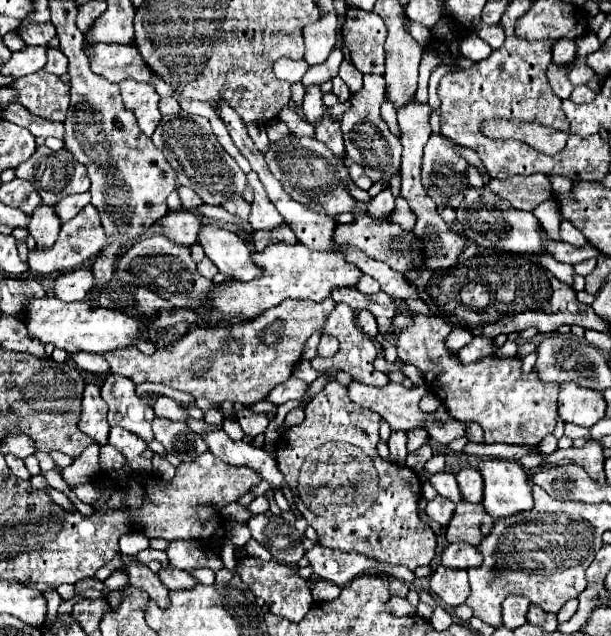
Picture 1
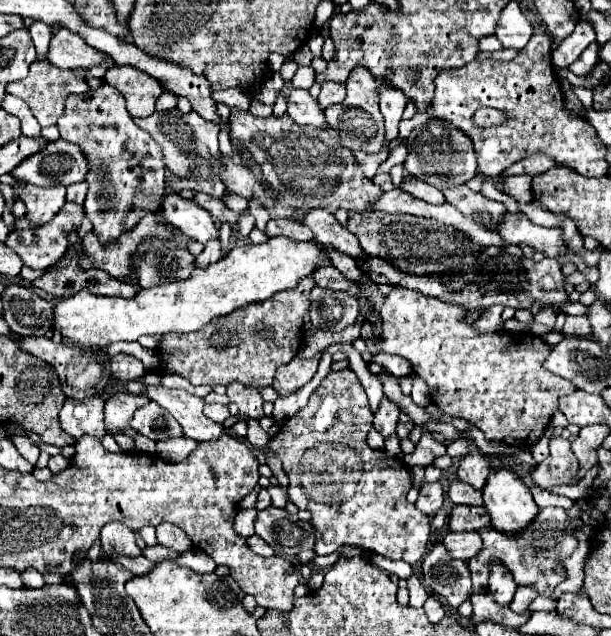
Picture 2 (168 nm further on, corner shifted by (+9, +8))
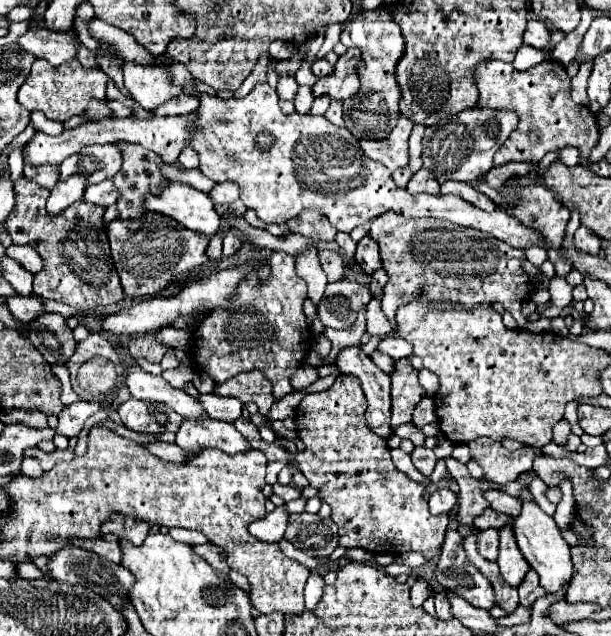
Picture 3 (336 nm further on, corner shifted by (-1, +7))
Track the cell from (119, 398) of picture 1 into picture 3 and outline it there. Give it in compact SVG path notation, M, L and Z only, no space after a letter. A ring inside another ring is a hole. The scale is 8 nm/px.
M145 334L143 338L131 338L131 340L129 340L129 352L131 352L133 360L145 358L145 360L149 360L149 362L153 362L153 364L159 364L161 358L163 358L163 354L165 354L167 350L169 350L169 348L163 346L163 344L155 338L155 334Z

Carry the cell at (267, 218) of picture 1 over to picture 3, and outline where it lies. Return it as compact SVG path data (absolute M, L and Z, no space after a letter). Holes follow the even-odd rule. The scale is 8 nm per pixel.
M221 182L209 192L209 196L217 204L233 204L239 200L239 186L235 186L235 182Z

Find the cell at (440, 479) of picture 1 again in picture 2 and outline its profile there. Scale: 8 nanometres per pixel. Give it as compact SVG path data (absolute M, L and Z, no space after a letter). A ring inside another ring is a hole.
M453 481L449 487L449 499L457 505L483 505L481 491L473 489L469 483Z

